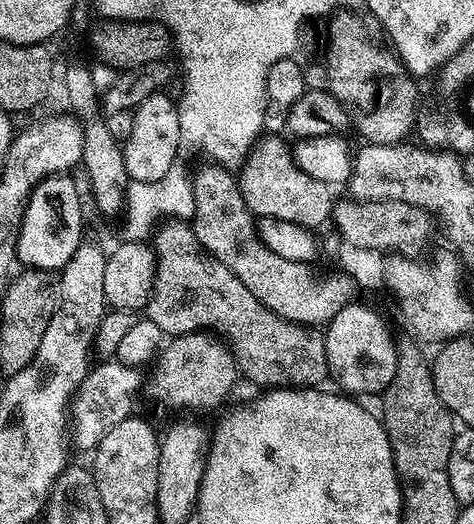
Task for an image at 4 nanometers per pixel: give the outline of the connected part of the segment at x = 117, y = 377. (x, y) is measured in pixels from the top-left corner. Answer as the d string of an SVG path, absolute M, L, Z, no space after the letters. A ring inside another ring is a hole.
M101 361L90 370L89 376L81 382L77 394L71 399L71 443L86 453L92 452L103 441L103 437L119 421L134 414L133 402L143 387L143 375L136 366L118 361Z

